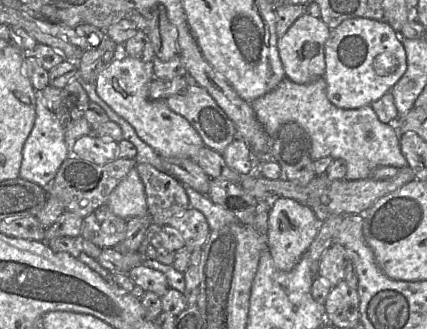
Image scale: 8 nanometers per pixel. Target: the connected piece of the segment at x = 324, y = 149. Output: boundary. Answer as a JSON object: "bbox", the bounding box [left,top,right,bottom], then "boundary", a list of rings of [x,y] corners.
{"bbox":[251,77,408,181],"boundary":[[[323,77],[308,84],[297,84],[285,78],[274,90],[251,102],[251,107],[271,142],[283,124],[299,124],[310,138],[312,161],[327,156],[343,159],[347,181],[368,179],[379,166],[403,168],[408,165],[400,149],[398,132],[391,124],[382,123],[370,105],[342,109],[329,101],[326,91]]]}

